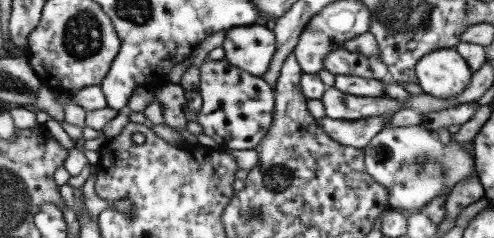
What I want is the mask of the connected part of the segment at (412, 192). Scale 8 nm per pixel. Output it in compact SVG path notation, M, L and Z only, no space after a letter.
M396 126L380 130L364 148L366 174L388 192L388 208L416 210L432 198L442 196L442 188L454 188L464 180L478 180L474 172L474 154L466 154L458 142L440 144L434 132L422 126Z

